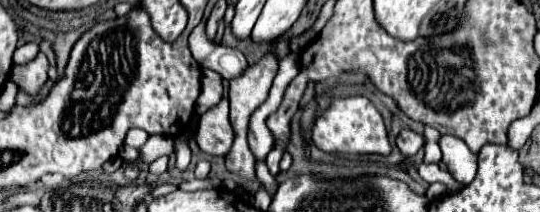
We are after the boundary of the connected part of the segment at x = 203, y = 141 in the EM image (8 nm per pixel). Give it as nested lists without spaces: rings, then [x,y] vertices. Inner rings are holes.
[[[224,97],[216,107],[206,111],[196,129],[196,143],[208,155],[226,155],[232,147],[234,131],[228,121],[228,99]]]

